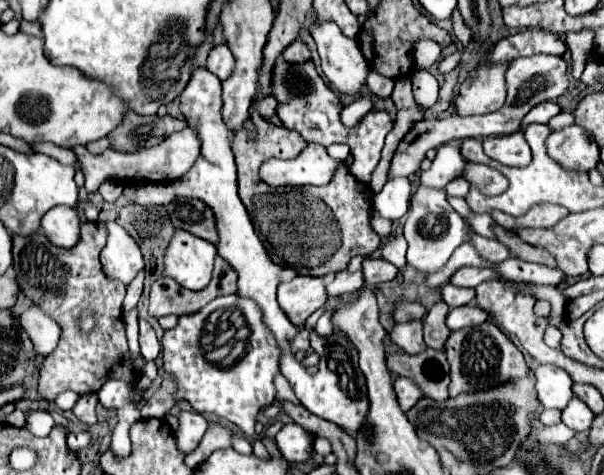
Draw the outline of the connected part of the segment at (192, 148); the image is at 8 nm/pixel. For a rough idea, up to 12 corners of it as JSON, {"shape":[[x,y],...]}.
{"shape":[[195,128],[139,152],[75,146],[85,190],[107,180],[179,180],[201,148]]}

